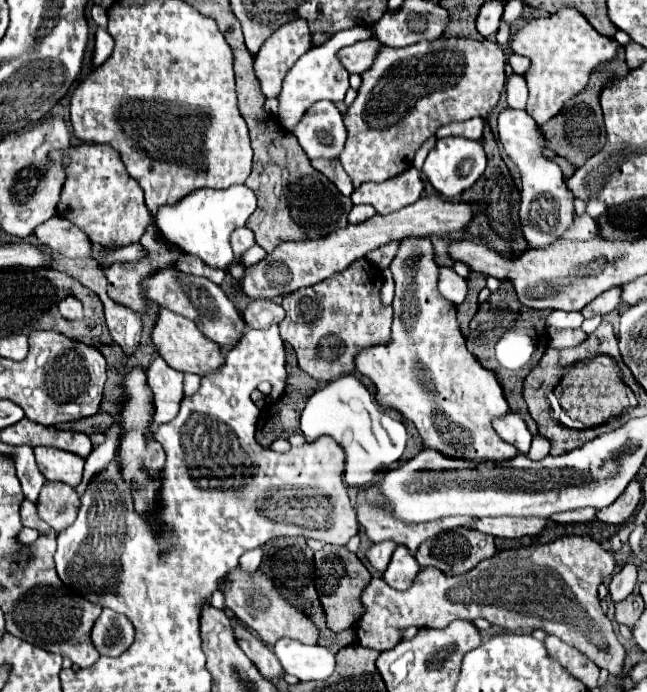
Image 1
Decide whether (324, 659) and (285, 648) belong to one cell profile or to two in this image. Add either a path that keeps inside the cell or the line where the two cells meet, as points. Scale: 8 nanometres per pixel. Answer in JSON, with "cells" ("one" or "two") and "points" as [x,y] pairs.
{"cells":"one","points":[[304,654]]}

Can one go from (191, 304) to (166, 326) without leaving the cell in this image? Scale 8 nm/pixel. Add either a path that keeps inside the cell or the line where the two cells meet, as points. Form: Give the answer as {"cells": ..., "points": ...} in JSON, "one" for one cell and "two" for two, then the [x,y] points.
{"cells":"two","points":[[161,308],[171,310],[176,314],[180,314],[180,316],[184,316],[184,318],[188,318],[202,331],[204,336],[207,336],[220,346]]}

